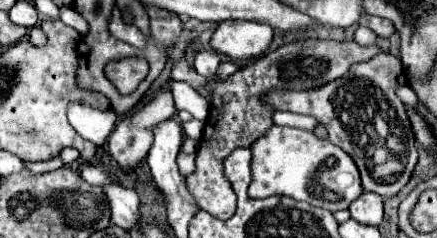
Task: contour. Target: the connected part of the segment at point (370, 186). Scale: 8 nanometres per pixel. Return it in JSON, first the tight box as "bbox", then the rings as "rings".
{"bbox":[261,53,419,199],"rings":[[[379,53],[365,63],[351,65],[347,75],[323,87],[309,91],[269,91],[261,95],[261,101],[271,109],[303,113],[321,121],[327,127],[329,139],[353,157],[365,191],[389,199],[407,185],[419,157],[407,109],[395,93],[399,79],[405,79],[401,61],[391,53]]]}

